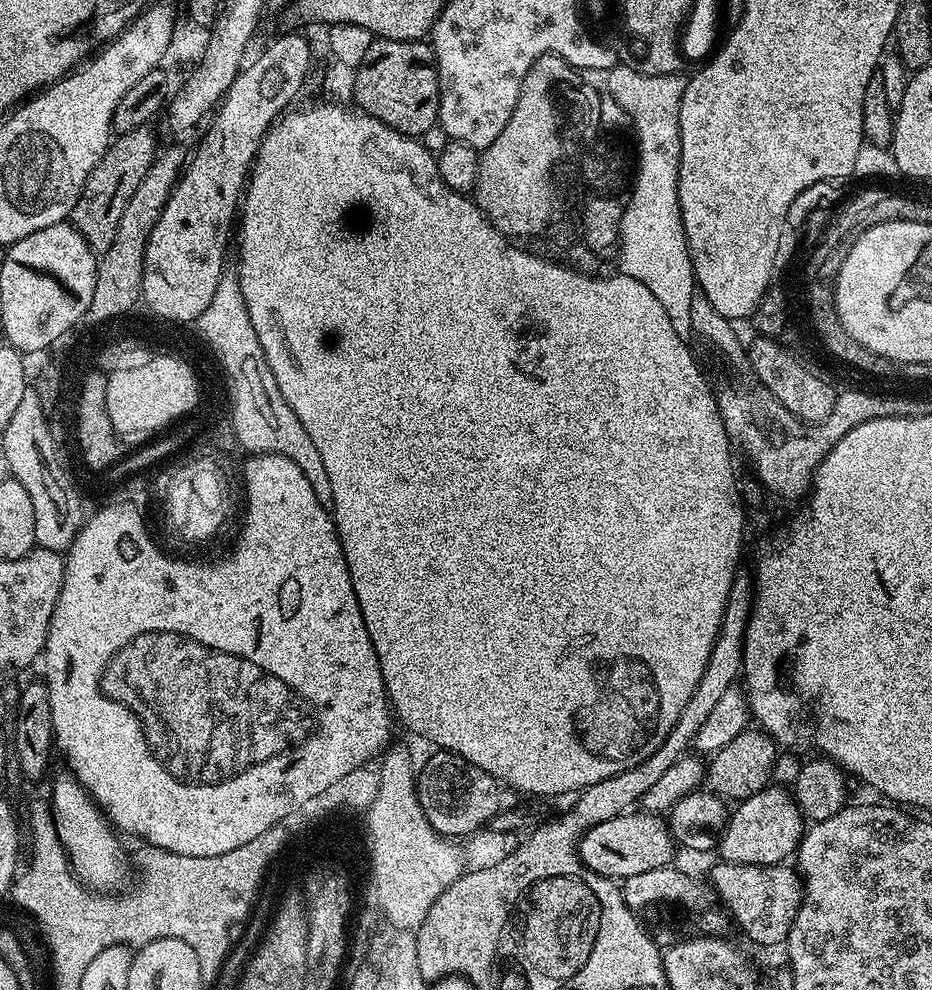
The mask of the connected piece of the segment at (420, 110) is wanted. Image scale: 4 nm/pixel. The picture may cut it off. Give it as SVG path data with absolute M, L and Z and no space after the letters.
M373 39L365 58L360 66L355 69L355 80L350 85L352 96L356 99L355 107L366 115L373 116L381 125L390 126L401 132L403 136L413 138L423 137L423 132L428 132L438 124L440 115L440 83L436 78L436 65L432 49L427 43L413 42L411 40L386 40Z

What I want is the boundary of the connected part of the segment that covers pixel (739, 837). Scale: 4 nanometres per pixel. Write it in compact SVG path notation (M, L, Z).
M769 786L739 801L737 808L740 809L729 815L718 840L718 852L724 855L721 857L727 863L778 864L787 861L800 847L800 838L806 831L806 820L791 791L780 786Z

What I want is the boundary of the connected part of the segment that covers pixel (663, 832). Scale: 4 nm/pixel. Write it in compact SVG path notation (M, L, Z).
M643 810L628 812L592 825L578 845L581 863L592 872L615 880L625 880L636 874L669 867L673 863L674 850L676 843L669 823L661 815Z

